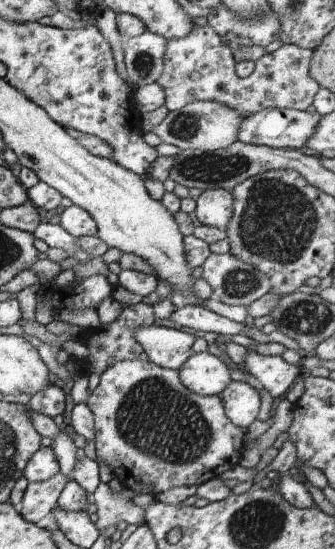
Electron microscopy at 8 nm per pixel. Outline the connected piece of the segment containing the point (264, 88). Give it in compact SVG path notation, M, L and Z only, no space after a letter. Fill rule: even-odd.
M197 27L184 38L167 40L164 70L158 83L166 93L169 111L180 110L199 100L215 100L250 116L267 108L297 108L306 110L312 104L319 86L310 76L309 68L314 50L295 44L283 44L273 53L255 62L253 73L239 78L232 49L225 45L211 27Z

